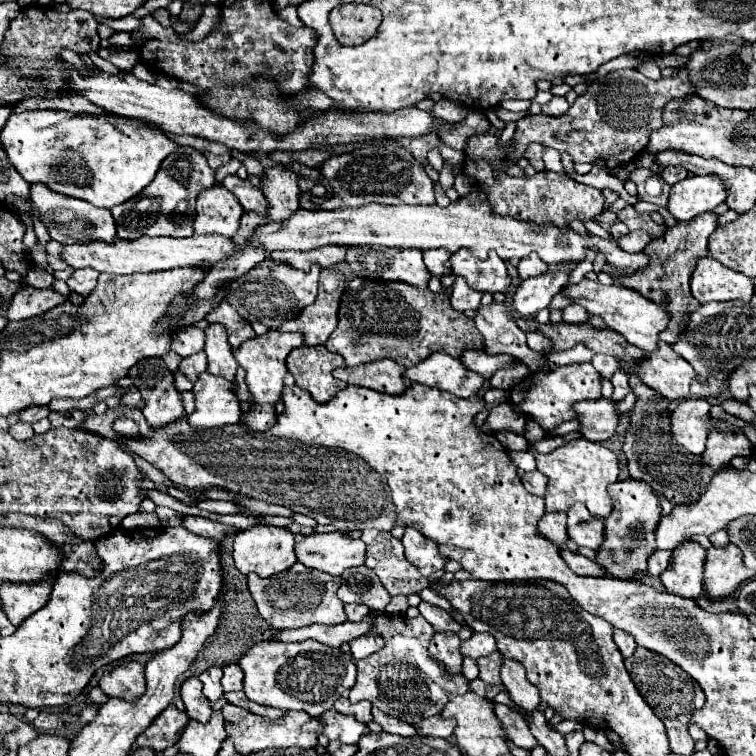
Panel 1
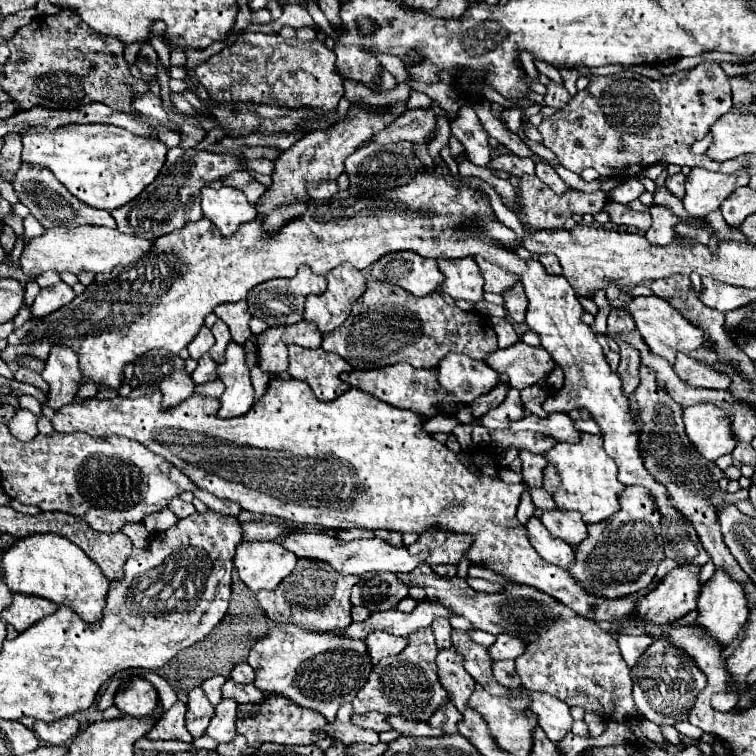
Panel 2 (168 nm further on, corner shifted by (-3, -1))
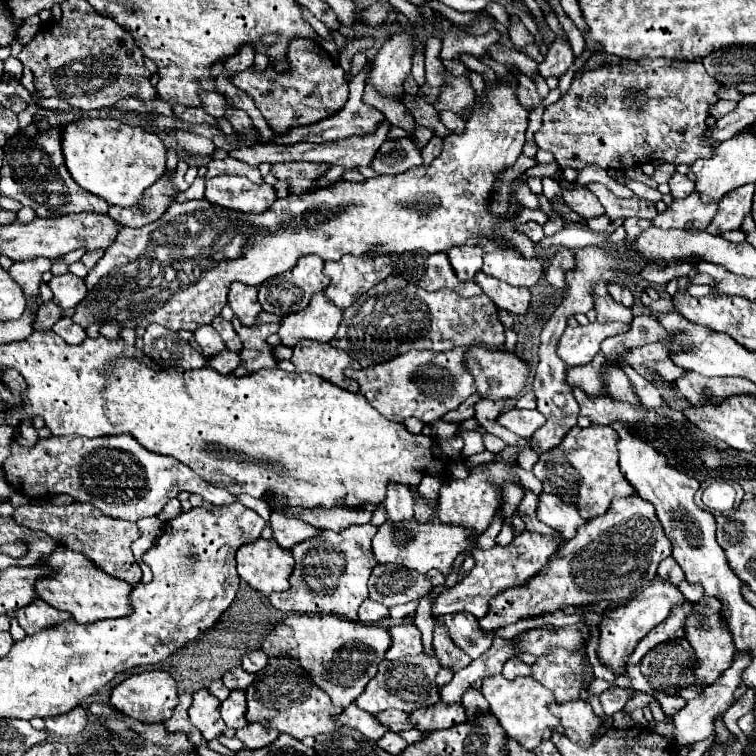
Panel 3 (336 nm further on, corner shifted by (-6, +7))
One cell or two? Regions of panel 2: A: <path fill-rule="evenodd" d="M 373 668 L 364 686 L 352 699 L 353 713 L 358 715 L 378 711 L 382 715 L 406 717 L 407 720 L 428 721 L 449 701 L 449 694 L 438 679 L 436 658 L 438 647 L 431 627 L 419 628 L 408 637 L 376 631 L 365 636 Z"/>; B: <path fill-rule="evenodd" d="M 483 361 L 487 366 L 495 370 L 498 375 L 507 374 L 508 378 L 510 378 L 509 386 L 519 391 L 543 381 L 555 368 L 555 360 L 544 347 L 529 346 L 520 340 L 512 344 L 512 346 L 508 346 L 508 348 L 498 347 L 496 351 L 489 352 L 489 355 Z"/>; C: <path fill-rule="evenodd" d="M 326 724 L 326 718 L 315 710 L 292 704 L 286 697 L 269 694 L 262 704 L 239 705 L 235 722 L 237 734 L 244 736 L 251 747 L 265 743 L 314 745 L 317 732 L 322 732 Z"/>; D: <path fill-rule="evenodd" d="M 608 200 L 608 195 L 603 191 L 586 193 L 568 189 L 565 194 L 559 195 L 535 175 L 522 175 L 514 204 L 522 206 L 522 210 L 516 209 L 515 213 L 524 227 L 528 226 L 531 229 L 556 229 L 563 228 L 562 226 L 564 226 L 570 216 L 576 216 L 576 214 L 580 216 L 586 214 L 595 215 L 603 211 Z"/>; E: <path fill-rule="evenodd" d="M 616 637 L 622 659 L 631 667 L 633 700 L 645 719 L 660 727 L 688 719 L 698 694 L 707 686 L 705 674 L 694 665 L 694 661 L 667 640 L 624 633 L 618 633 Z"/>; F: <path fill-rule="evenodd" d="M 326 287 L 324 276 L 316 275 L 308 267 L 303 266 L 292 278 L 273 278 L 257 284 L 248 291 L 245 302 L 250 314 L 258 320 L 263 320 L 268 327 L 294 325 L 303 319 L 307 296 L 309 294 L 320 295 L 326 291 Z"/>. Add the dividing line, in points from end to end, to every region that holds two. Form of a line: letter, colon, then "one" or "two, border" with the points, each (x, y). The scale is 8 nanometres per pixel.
A: two, border (406, 637), (406, 643), (400, 651), (380, 659), (373, 665)
B: one
C: one
D: one
E: two, border (655, 639), (637, 658), (633, 667)
F: one

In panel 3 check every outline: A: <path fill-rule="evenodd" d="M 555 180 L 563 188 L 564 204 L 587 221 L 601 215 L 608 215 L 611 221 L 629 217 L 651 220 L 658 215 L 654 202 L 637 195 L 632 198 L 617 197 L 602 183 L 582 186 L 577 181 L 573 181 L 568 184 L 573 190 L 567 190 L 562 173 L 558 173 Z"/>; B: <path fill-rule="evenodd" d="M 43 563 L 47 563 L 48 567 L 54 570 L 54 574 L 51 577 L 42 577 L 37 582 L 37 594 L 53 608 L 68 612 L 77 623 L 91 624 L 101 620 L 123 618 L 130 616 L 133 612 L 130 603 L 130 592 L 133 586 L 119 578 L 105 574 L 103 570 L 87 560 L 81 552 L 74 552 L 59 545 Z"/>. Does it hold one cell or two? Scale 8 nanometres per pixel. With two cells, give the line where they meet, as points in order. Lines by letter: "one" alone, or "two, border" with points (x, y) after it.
A: two, border (587, 186), (602, 205), (606, 214)
B: one

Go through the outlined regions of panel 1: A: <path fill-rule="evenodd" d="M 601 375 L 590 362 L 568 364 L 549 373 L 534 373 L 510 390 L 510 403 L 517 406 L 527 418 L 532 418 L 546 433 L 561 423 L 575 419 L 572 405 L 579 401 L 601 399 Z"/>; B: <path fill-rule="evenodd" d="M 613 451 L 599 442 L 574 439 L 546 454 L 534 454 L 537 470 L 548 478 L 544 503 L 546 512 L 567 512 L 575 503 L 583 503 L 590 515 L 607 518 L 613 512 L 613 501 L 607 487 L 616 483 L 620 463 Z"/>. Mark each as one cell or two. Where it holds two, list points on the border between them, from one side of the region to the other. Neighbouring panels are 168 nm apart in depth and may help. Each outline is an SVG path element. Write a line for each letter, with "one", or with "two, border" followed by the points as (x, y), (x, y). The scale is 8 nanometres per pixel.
A: one
B: one

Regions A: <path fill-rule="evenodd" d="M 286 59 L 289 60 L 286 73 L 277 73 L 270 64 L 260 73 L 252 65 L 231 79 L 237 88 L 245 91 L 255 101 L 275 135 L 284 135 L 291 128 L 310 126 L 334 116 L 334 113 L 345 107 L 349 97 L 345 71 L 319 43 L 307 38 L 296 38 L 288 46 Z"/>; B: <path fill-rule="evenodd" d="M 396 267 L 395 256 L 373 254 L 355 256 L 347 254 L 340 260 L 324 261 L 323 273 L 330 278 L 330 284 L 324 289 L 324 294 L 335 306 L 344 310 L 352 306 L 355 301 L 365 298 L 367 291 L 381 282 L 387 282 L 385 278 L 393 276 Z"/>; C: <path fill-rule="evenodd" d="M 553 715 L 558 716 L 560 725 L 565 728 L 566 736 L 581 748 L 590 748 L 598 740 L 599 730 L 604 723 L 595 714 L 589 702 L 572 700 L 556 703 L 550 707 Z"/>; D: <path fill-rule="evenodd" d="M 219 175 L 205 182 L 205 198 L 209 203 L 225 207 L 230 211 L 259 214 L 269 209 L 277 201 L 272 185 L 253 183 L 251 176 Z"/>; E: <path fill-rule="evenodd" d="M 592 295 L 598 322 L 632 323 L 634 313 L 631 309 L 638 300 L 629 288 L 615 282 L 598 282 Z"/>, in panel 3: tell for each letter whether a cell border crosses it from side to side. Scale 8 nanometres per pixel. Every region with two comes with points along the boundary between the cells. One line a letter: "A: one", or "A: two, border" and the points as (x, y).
A: one
B: one
C: one
D: one
E: two, border (608, 283), (607, 291), (610, 296), (630, 309)

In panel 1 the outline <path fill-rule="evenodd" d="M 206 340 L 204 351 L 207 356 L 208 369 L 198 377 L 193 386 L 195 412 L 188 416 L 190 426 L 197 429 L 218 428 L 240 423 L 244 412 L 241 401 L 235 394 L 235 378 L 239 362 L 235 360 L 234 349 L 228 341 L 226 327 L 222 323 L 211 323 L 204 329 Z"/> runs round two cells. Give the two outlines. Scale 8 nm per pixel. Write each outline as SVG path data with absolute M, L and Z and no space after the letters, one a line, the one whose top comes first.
M211 323L204 329L206 340L204 351L207 356L207 372L213 376L234 380L239 362L235 360L234 349L228 341L226 327L222 323Z
M203 372L192 391L196 408L188 416L190 426L203 429L240 423L244 412L235 394L235 380Z

